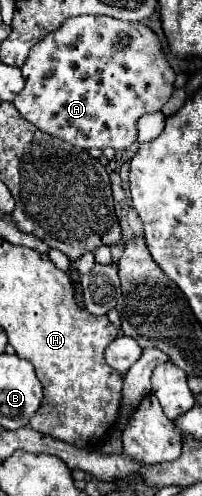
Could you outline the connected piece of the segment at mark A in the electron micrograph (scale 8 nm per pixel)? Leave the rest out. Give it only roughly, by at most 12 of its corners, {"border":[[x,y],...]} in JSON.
{"border":[[74,16],[22,66],[18,112],[128,148],[174,70],[144,24]]}

